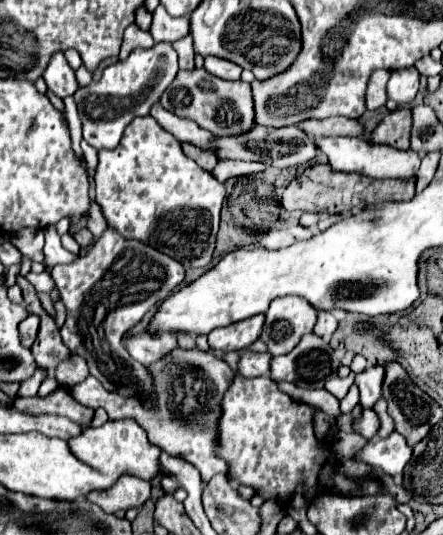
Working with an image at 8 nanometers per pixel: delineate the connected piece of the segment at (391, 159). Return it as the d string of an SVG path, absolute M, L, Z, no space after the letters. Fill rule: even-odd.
M338 136L338 138L314 138L314 144L322 154L328 156L330 166L336 172L358 172L370 178L410 178L416 176L420 166L420 156L412 150L400 152L390 146L382 144L370 144L368 140L350 138L350 136Z

